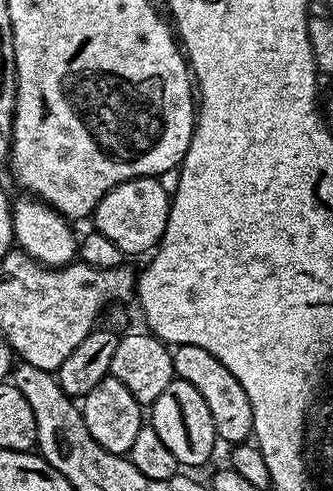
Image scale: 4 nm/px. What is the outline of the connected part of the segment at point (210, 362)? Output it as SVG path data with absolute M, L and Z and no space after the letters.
M178 344L171 352L171 360L175 378L189 381L189 385L193 385L193 389L205 397L205 405L209 405L209 413L213 417L216 436L222 442L224 439L227 445L248 442L253 435L253 405L249 405L249 396L245 389L241 389L241 381L237 381L237 377L233 377L233 373L229 373L229 369L225 369L217 357L213 357L213 353L197 345Z

